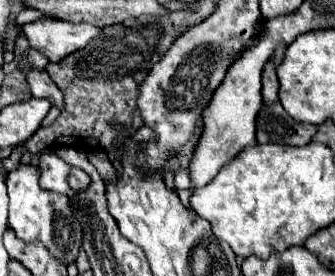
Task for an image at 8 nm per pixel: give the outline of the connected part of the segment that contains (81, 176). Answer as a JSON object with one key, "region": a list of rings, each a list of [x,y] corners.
{"region":[[[72,168],[70,178],[68,178],[68,184],[70,184],[70,188],[72,188],[72,190],[82,192],[82,190],[86,190],[86,188],[90,186],[90,178],[88,178],[88,174],[86,174],[86,172],[82,172],[80,168]]]}

